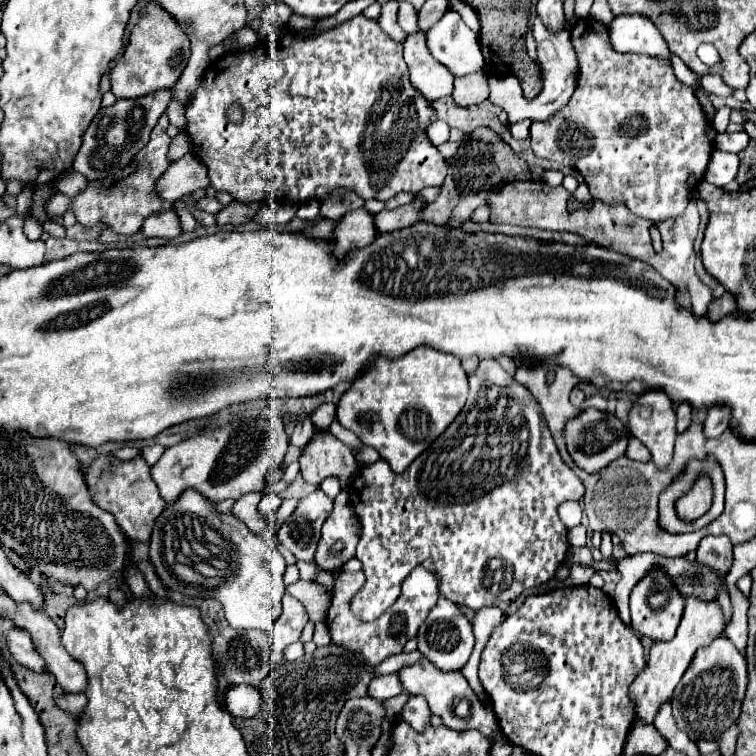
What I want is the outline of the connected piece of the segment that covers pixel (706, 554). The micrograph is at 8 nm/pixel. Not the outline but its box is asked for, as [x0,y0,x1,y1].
[696,535,734,577]

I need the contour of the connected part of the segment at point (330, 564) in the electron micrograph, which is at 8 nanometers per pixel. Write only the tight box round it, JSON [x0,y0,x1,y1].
[316,491,360,571]

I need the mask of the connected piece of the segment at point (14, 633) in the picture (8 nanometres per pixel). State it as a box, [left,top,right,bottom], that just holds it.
[4,629,46,673]

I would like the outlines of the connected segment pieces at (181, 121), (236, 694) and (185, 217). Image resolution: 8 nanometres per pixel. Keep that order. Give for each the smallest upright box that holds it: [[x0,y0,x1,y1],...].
[[168,103,186,129],[226,685,262,719],[174,203,196,233]]

